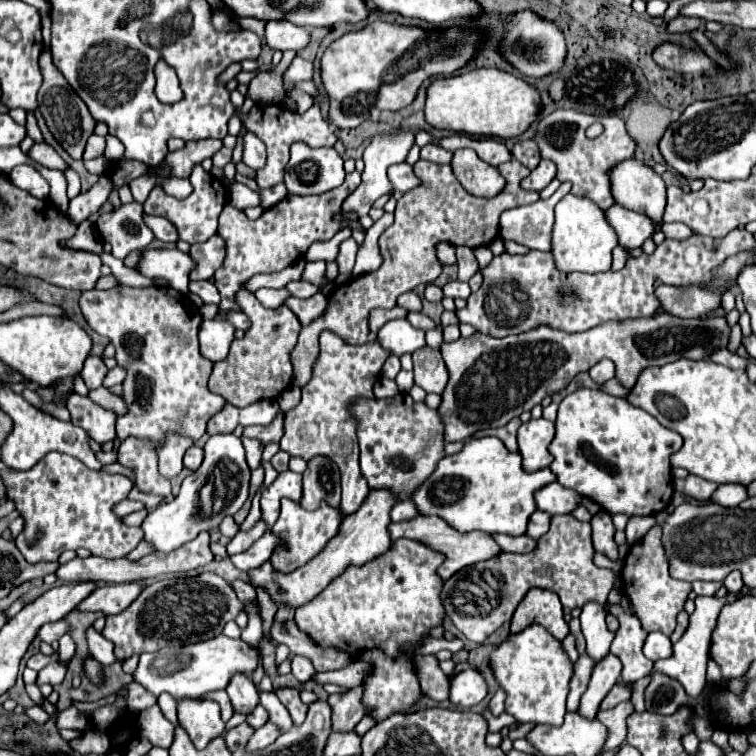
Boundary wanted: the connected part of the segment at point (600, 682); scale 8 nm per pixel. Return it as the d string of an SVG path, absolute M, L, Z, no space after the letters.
M608 653L606 657L602 657L592 669L592 677L590 677L586 693L580 699L578 713L582 713L584 717L596 717L602 699L620 679L620 671L622 671L622 663L616 655Z

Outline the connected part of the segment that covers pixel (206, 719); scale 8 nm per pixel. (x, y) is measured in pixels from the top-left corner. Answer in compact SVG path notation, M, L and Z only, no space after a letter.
M178 701L178 725L190 735L196 749L204 749L212 739L224 733L224 723L216 701Z

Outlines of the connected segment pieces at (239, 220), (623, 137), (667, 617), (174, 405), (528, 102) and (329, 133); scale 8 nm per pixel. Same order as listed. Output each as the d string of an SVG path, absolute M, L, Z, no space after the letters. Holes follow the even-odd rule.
M360 171L348 173L346 181L326 193L320 195L310 195L310 197L300 197L300 195L288 195L288 199L280 201L278 205L266 209L262 217L256 221L250 221L240 209L226 205L226 209L220 215L220 225L218 225L218 235L226 239L226 261L224 265L216 271L214 283L218 287L218 293L222 297L218 305L218 315L216 319L224 319L222 313L230 311L242 311L234 297L238 291L244 289L244 283L258 275L258 273L276 273L278 269L286 269L290 261L296 261L298 257L304 257L312 241L326 241L334 237L338 231L348 227L348 221L356 221L356 213L344 213L342 203L344 199L360 185ZM334 215L342 215L340 221L334 219Z
M558 109L552 115L544 115L536 123L536 137L534 141L538 147L542 147L542 157L552 159L558 165L558 179L560 181L570 181L572 183L572 195L576 197L588 197L596 201L602 209L608 209L614 199L610 197L610 181L608 173L610 167L618 165L620 161L626 161L634 155L634 139L628 135L624 121L620 117L608 115L608 117L598 117L598 115L586 115L586 113L574 113L568 109ZM600 121L604 125L604 133L598 139L588 139L584 131L590 127L590 123Z
M652 527L640 541L636 541L622 565L622 591L628 591L628 599L634 607L634 615L640 619L642 627L650 631L662 631L672 635L676 627L676 615L684 609L684 603L692 591L692 585L670 577L670 563L662 545L662 527Z
M118 285L108 291L84 291L80 297L80 309L88 321L88 325L108 337L116 347L116 361L120 367L128 369L124 381L124 401L128 405L128 413L118 417L116 433L118 439L140 437L150 439L158 447L164 441L166 431L178 431L186 437L200 439L206 433L206 423L212 415L224 409L226 399L222 395L208 391L208 377L212 373L212 361L200 355L198 349L198 327L202 323L200 309L188 299L188 295L176 293L172 287L128 287Z
M476 69L464 75L440 77L428 87L426 121L436 129L450 129L468 135L490 135L512 139L522 135L540 115L540 93L524 79L500 69Z
M270 103L270 105L254 105L246 115L238 113L244 129L248 133L254 133L258 139L264 141L264 145L268 147L268 161L262 169L256 171L254 181L258 183L260 189L268 189L274 187L276 183L282 183L284 179L284 169L289 161L290 141L306 141L306 143L314 143L314 145L330 145L334 147L334 143L338 141L336 131L332 129L332 125L324 119L322 111L318 105L312 105L306 113L296 113L296 111L288 111L282 103Z

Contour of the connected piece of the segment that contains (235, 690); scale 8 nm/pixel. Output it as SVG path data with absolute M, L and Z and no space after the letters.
M234 677L234 681L230 681L226 693L234 705L234 713L250 715L254 711L254 707L260 703L260 695L258 695L256 687L252 685L250 677Z

